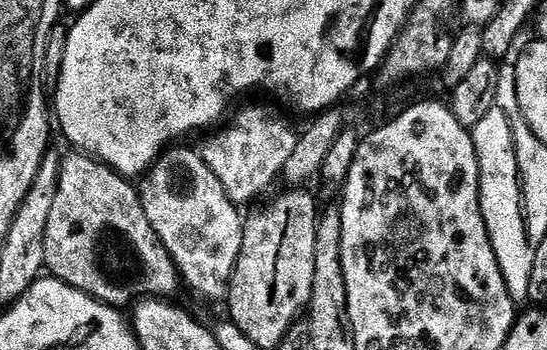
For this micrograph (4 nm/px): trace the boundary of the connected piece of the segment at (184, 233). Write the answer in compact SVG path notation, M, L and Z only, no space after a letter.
M183 144L176 145L159 155L142 182L139 198L143 202L145 216L149 216L153 232L157 232L161 244L175 261L180 279L186 285L188 282L203 298L226 299L238 254L241 252L245 218L244 215L239 215L240 207L236 202L229 200L225 188L221 188L221 180L217 180L202 153L198 149L186 150Z

